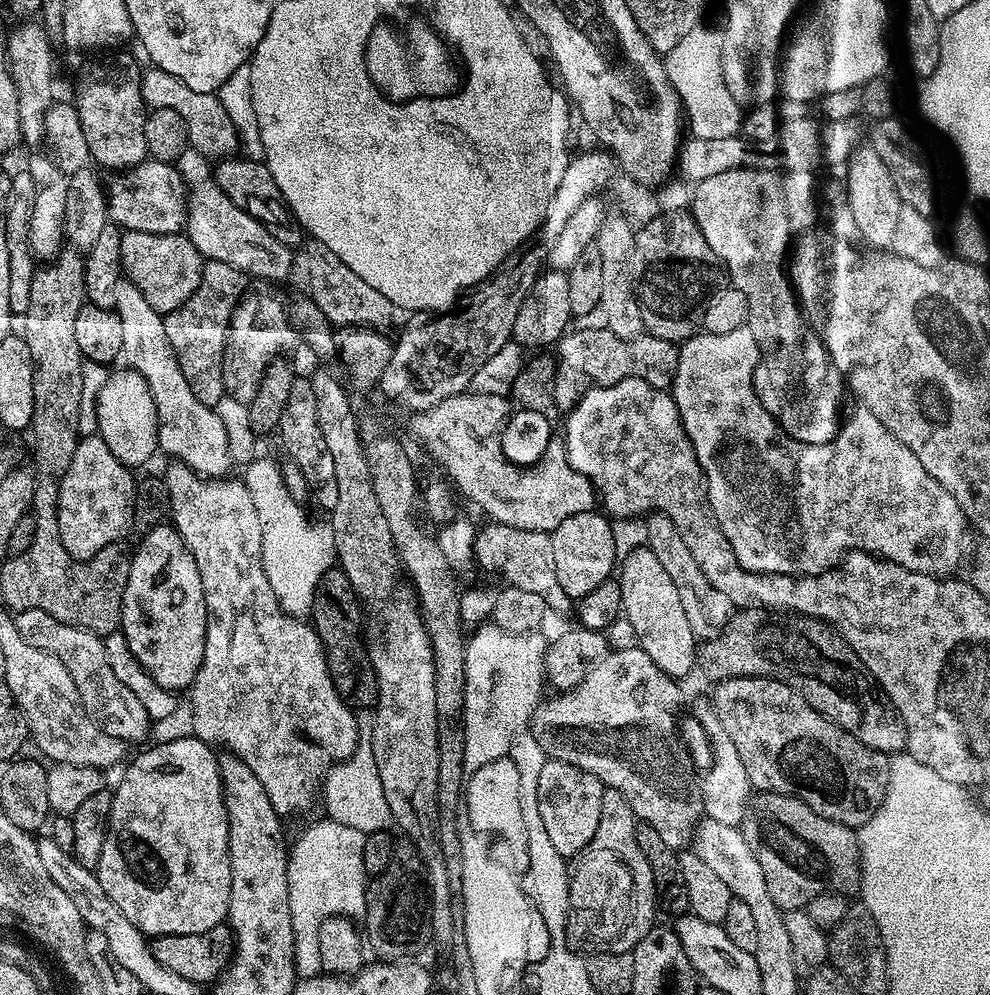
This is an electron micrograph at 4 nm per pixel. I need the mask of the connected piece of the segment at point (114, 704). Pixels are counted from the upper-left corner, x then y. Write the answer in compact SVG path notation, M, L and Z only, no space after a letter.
M22 610L15 613L14 619L18 634L30 642L30 646L38 646L38 650L46 650L46 654L54 654L70 670L70 678L74 678L74 686L80 695L80 702L92 721L107 736L113 736L132 746L148 736L150 717L148 708L127 686L118 682L104 656L104 641L94 632L87 632L69 624L58 622L46 610Z

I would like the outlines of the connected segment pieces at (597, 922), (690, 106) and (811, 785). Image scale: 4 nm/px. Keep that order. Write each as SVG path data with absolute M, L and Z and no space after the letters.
M605 788L602 794L602 808L598 810L598 828L594 830L594 838L590 838L588 845L577 856L571 857L570 867L568 869L569 912L566 921L566 940L573 949L581 950L580 948L582 948L588 954L593 952L631 952L635 944L654 927L655 920L652 919L658 916L656 887L654 886L654 878L650 874L650 862L646 862L646 858L638 850L638 842L636 841L637 827L638 821L636 815L630 810L630 806L623 794L613 788Z
M701 26L686 34L686 38L663 57L666 74L686 109L690 128L692 124L691 135L695 138L730 138L741 131L742 104L734 98L724 77L725 51L725 37L712 28Z
M739 676L719 681L713 688L716 689L713 690L712 696L710 695L710 703L714 714L718 718L718 722L722 724L722 730L726 730L726 738L730 738L730 742L734 744L734 750L738 752L738 758L742 760L742 766L746 768L746 778L757 793L777 792L779 796L792 796L795 800L801 800L816 815L838 822L853 830L859 830L866 822L870 822L870 818L878 810L878 806L882 806L882 802L886 798L890 760L885 753L867 748L862 742L855 740L850 733L843 732L834 721L828 720L820 712L815 712L813 708L808 707L806 701L794 689L777 680L767 680L764 676Z

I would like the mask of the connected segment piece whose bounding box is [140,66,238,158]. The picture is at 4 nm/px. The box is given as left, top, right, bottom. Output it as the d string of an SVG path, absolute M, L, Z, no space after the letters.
M155 66L149 67L149 72L146 71L141 75L140 77L140 94L142 98L144 99L145 105L149 109L154 108L169 108L170 110L175 110L176 113L179 115L179 117L182 118L182 122L186 124L186 134L188 135L188 143L190 145L191 151L201 152L204 156L216 156L215 158L228 158L233 155L237 151L238 148L238 139L237 139L237 133L236 128L233 126L230 118L225 114L222 106L222 102L219 100L218 96L216 94L207 92L206 94L198 94L198 90L190 90L190 86L186 86L184 82L179 80L178 78L174 78L174 74L166 74L166 70L162 70L161 68L157 68Z

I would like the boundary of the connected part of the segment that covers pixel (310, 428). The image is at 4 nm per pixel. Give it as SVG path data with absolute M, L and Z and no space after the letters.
M297 378L294 386L290 386L290 398L286 401L286 410L282 410L279 436L280 444L288 455L287 459L296 464L306 480L311 503L316 503L324 510L330 510L334 502L338 502L338 484L334 478L334 466L326 450L326 442L322 439L322 432L318 430L314 390L307 379Z

